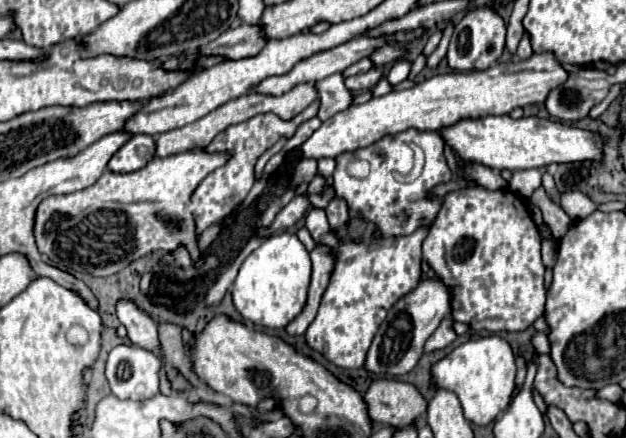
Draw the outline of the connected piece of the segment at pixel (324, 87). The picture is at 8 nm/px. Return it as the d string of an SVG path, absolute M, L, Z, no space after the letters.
M341 74L327 76L327 80L321 80L315 88L317 88L317 100L319 100L319 112L317 112L319 120L327 120L333 114L347 110L351 106L353 94L345 88Z

